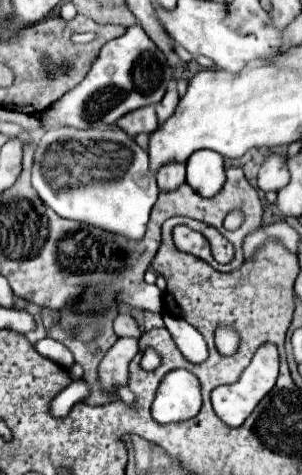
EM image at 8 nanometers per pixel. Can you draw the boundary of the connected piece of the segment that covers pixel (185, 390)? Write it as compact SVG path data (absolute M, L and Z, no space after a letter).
M176 369L160 383L152 403L152 417L162 425L190 419L200 411L200 405L202 397L198 379L186 369Z

